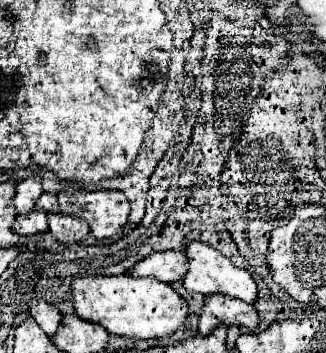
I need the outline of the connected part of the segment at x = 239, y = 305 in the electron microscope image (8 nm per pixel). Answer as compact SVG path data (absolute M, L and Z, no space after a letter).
M224 294L208 296L202 306L198 330L200 334L206 336L218 324L226 324L226 326L236 324L236 326L246 326L248 330L256 330L258 314L252 304L244 304L242 300L236 300L232 296L224 296Z

